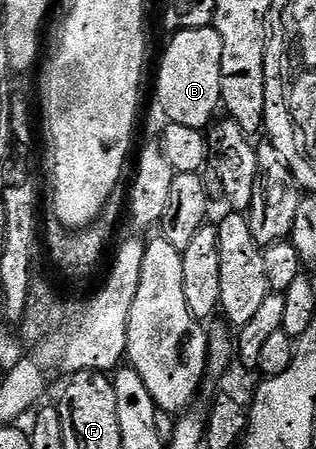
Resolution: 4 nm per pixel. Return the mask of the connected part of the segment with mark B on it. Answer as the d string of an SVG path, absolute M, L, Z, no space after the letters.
M215 26L198 30L182 30L171 33L168 45L164 48L164 57L160 60L160 69L156 72L156 100L164 111L164 120L178 126L190 126L207 129L217 115L220 103L220 83L222 82L222 38Z

